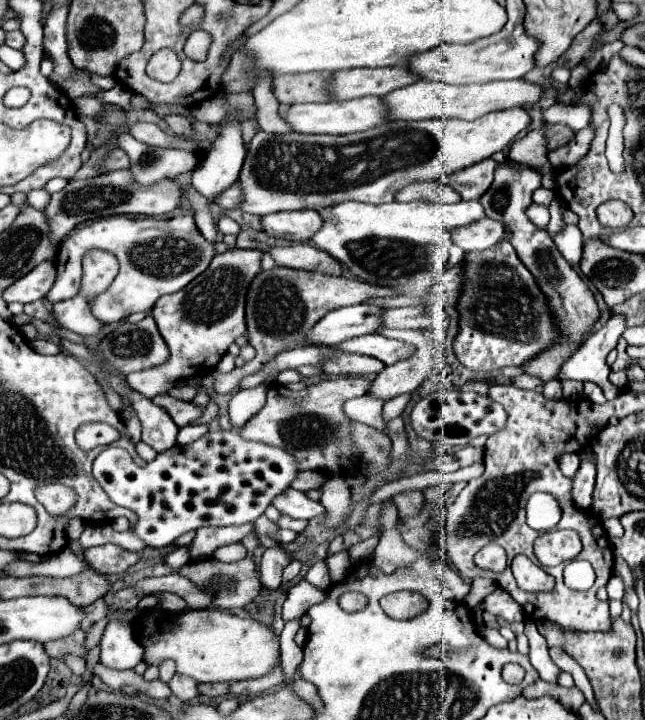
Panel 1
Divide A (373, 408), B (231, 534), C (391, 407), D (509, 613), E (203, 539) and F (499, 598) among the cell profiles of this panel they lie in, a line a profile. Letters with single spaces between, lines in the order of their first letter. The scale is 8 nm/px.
A
B E
C
D F

